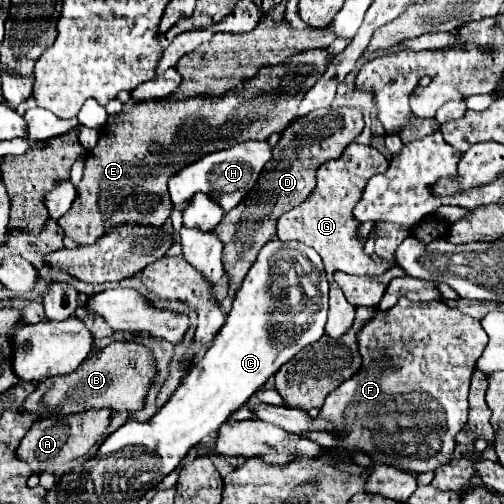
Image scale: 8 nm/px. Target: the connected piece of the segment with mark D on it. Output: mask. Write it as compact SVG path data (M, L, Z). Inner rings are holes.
M330 107L320 113L310 113L294 119L284 131L276 147L272 149L272 159L264 165L254 189L242 199L238 207L228 211L220 225L212 233L222 241L222 265L230 287L238 289L244 275L256 261L258 251L276 235L276 219L300 205L316 185L316 169L328 159L342 155L344 147L350 145L362 131L364 119L358 109Z

